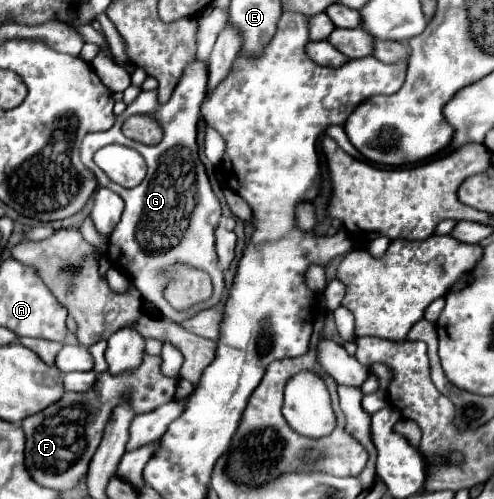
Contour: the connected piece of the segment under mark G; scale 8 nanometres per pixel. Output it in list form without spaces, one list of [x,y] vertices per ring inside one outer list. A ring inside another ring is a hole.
[[[200,61],[190,63],[168,103],[160,105],[156,101],[156,91],[142,91],[136,97],[136,101],[128,105],[126,111],[116,119],[116,125],[112,129],[104,133],[88,133],[80,145],[80,159],[90,171],[94,171],[100,187],[108,187],[116,191],[126,203],[122,219],[108,239],[110,245],[106,257],[110,259],[110,265],[120,273],[124,273],[136,285],[142,297],[152,301],[164,317],[176,323],[190,319],[202,309],[220,305],[224,293],[224,273],[216,255],[216,237],[214,237],[214,231],[220,225],[222,211],[220,211],[220,201],[216,199],[210,187],[204,165],[198,159],[198,147],[196,147],[196,127],[200,121],[200,105],[206,97],[206,81],[208,81],[206,65]],[[132,115],[156,117],[156,121],[164,131],[162,141],[158,145],[148,147],[124,137],[122,123]],[[110,143],[120,143],[136,149],[148,163],[146,179],[138,187],[124,189],[122,185],[110,181],[108,175],[96,167],[92,159],[94,153]],[[172,265],[188,265],[194,269],[208,271],[214,283],[214,295],[204,303],[190,307],[188,311],[172,309],[164,299],[164,289],[170,283],[170,275],[166,273],[166,269]]]

